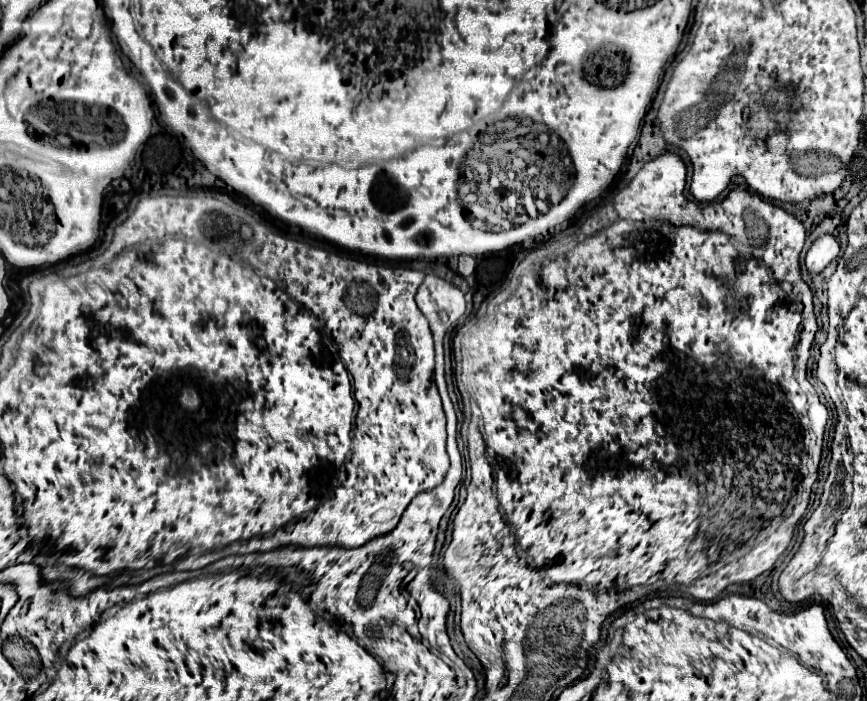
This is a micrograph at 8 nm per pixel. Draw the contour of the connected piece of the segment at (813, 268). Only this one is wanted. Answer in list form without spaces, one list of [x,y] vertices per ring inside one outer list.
[[[830,234],[820,236],[810,246],[810,250],[806,254],[806,268],[808,268],[808,272],[812,276],[818,274],[820,270],[824,270],[838,256],[838,252],[840,252],[840,244],[838,244],[838,240],[834,236],[830,236]]]

